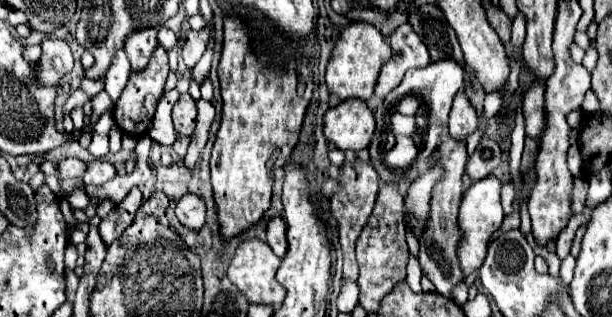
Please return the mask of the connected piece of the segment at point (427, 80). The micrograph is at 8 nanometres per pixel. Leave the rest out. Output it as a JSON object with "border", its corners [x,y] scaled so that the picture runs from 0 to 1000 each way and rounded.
{"border":[[[724,183],[724,189],[704,196],[694,215],[668,221],[662,233],[658,259],[642,290],[636,290],[636,303],[629,303],[629,309],[658,309],[665,297],[675,297],[675,303],[685,303],[698,328],[698,341],[701,341],[701,397],[698,397],[698,429],[694,429],[694,448],[691,448],[688,473],[694,473],[698,492],[704,492],[704,479],[717,461],[721,410],[730,397],[730,366],[734,366],[734,347],[737,347],[737,322],[757,271],[760,271],[760,215],[757,215],[757,202],[750,202],[740,183]]]}

